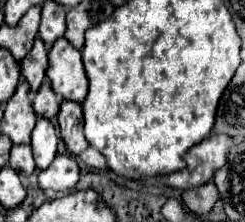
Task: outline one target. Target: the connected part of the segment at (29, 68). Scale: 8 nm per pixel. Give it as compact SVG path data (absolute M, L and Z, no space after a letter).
M35 38L33 50L21 62L21 74L29 82L29 88L31 88L33 94L39 90L43 76L45 76L45 70L47 70L47 50L45 50L43 40Z

